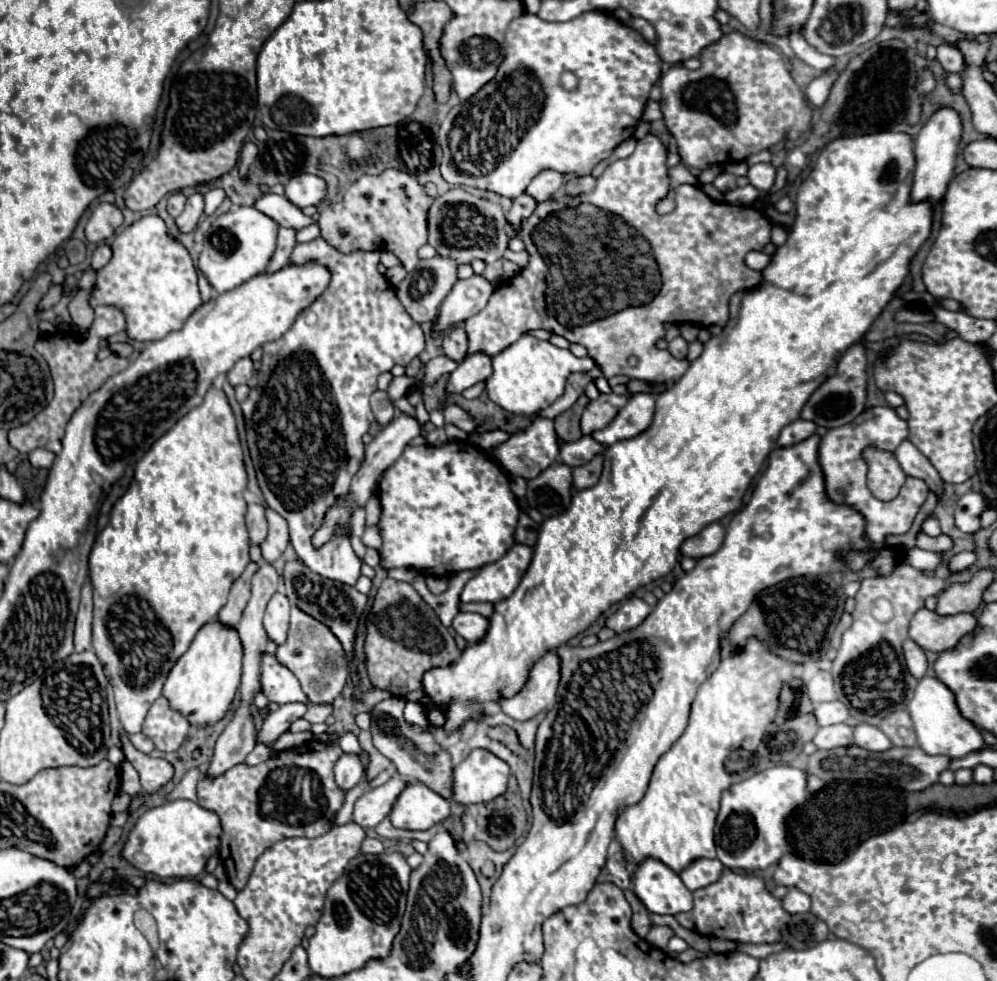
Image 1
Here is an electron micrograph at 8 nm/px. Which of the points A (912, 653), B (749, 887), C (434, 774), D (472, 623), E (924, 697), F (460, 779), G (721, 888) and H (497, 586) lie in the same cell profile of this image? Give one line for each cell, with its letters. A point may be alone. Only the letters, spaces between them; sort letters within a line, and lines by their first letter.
A
B G
C
D
E
F
H

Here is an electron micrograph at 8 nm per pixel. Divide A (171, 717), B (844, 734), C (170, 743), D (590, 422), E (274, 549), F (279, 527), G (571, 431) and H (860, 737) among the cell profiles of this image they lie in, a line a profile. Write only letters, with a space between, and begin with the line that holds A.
A C
B
D
E F
G
H

